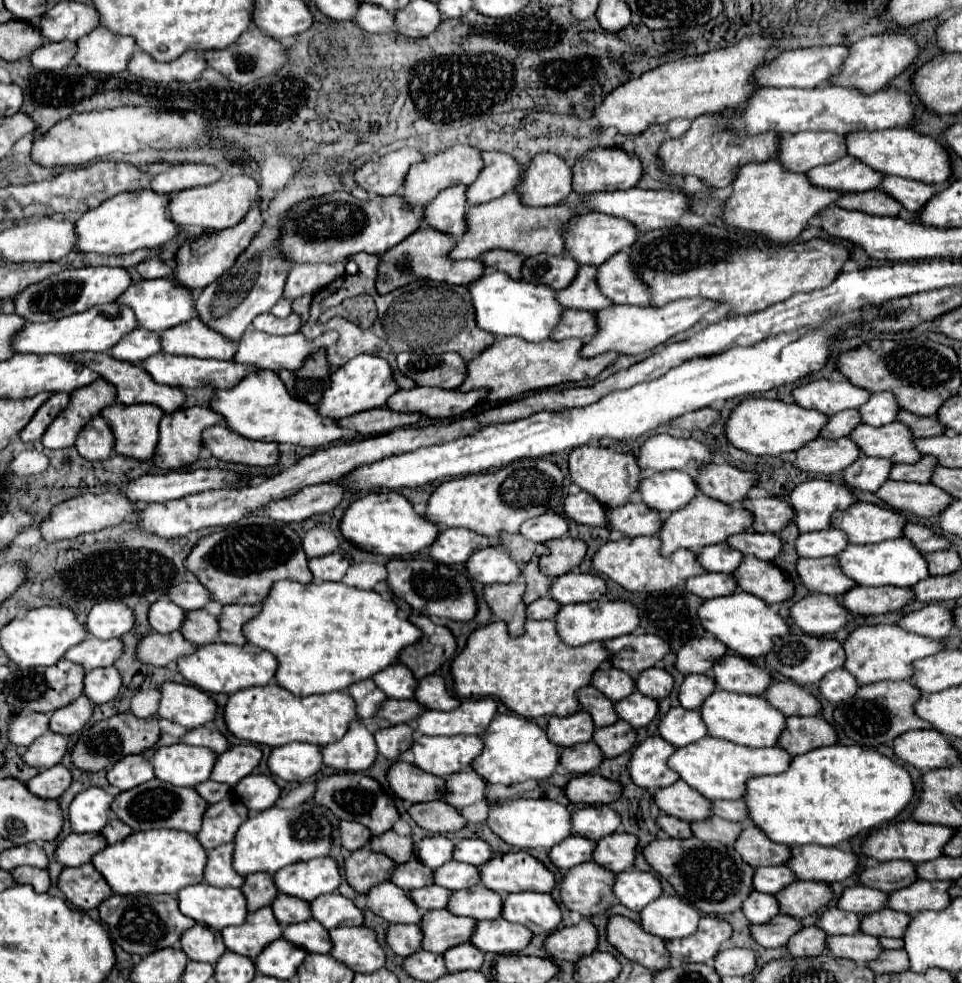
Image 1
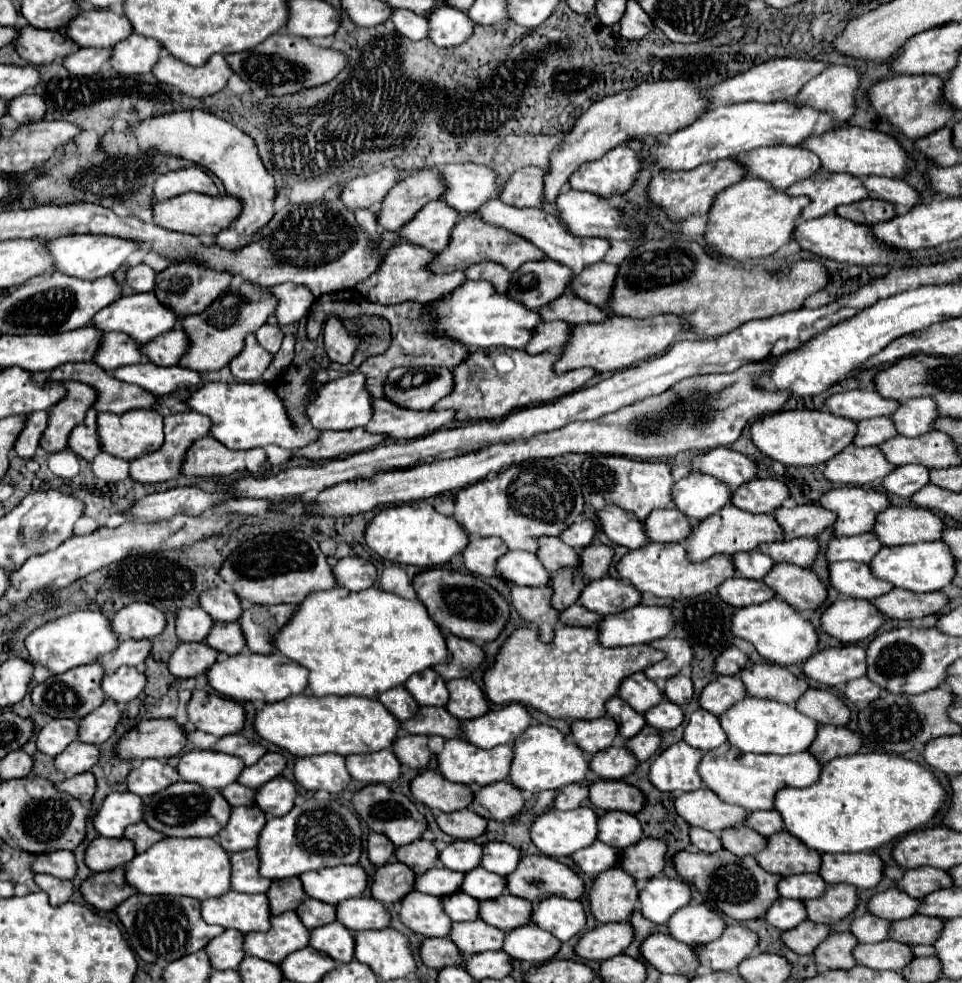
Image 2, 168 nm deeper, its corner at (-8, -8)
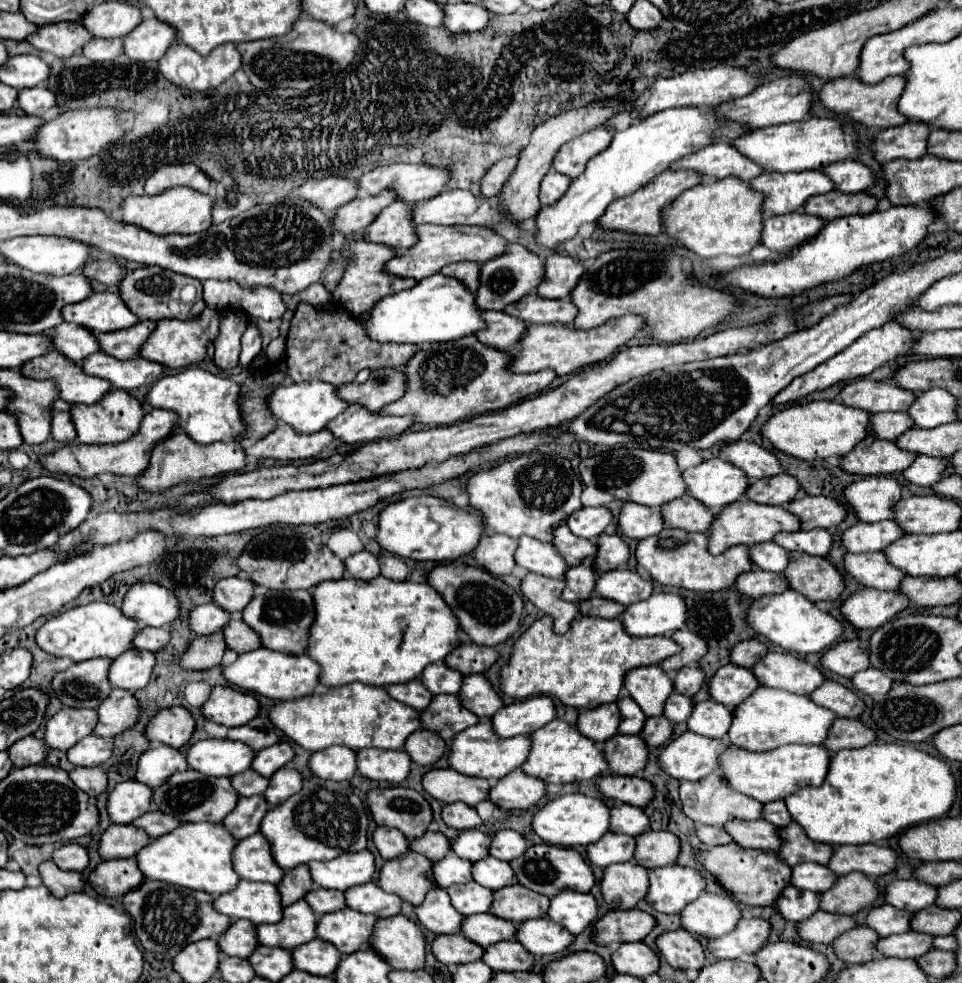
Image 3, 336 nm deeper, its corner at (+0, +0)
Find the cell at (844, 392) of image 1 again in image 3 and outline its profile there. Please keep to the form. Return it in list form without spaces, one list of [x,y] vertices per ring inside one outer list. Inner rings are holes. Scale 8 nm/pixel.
[[[856,379],[848,385],[844,385],[838,393],[838,401],[864,409],[868,413],[880,413],[880,411],[906,411],[910,403],[914,401],[914,393],[900,389],[894,383],[884,381],[870,381],[870,379]]]

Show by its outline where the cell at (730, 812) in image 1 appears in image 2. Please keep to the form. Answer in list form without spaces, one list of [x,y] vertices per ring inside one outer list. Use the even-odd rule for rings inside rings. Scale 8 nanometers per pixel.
[[[776,809],[750,813],[748,819],[746,819],[746,825],[750,825],[750,829],[756,829],[758,833],[762,833],[764,837],[770,837],[770,835],[774,835],[774,833],[784,829],[782,815]]]

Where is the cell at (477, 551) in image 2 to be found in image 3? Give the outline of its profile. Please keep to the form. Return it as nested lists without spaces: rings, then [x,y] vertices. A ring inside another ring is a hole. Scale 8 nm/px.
[[[482,535],[478,547],[472,551],[472,557],[482,569],[490,571],[492,575],[508,575],[514,567],[514,549],[516,549],[516,545],[518,545],[518,541],[512,539],[512,537],[506,537],[506,535]]]

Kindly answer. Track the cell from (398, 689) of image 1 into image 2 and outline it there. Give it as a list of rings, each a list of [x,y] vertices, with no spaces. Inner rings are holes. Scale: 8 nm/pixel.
[[[426,669],[424,673],[410,677],[410,681],[406,681],[404,687],[410,689],[418,705],[442,705],[444,707],[450,699],[446,681],[434,669]]]

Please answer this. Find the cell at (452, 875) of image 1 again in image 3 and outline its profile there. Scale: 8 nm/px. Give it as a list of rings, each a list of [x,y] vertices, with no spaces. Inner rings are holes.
[[[486,857],[484,861],[476,861],[472,869],[472,877],[478,885],[488,889],[502,889],[506,885],[514,885],[516,877],[506,861]]]

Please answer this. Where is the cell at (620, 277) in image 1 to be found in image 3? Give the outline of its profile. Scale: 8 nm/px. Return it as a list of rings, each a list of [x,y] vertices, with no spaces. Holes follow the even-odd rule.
[[[554,253],[546,259],[546,277],[538,285],[536,293],[548,299],[568,299],[570,289],[578,285],[578,277],[582,277],[582,273],[586,273],[586,267],[580,259]]]

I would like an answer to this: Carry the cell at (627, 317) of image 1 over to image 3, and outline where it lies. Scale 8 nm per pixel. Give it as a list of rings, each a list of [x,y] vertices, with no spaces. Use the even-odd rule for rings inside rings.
[[[624,315],[618,319],[610,319],[594,329],[574,329],[574,325],[530,325],[526,335],[522,337],[522,349],[512,361],[514,373],[536,373],[542,369],[554,369],[560,377],[578,371],[580,367],[590,367],[606,361],[620,347],[628,345],[630,339],[638,337],[646,327],[646,319],[642,315]]]

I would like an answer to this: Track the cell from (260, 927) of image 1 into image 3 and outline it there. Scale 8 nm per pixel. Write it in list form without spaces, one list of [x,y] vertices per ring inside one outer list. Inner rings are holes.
[[[302,899],[284,909],[282,921],[274,925],[258,925],[256,935],[260,945],[282,947],[290,951],[316,937],[316,915]]]

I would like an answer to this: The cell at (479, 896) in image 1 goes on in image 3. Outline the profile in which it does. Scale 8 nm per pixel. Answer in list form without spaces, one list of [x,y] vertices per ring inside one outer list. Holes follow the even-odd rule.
[[[510,885],[494,891],[494,901],[490,905],[492,915],[514,921],[516,925],[532,917],[544,917],[546,909],[548,897],[534,893],[522,885]]]

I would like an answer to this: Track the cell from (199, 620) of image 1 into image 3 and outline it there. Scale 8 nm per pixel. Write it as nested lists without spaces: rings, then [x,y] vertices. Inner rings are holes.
[[[234,613],[230,617],[230,625],[226,625],[226,629],[222,629],[222,633],[224,633],[224,641],[226,641],[228,649],[234,649],[236,653],[246,653],[250,649],[260,647],[258,635],[242,621],[240,613]]]

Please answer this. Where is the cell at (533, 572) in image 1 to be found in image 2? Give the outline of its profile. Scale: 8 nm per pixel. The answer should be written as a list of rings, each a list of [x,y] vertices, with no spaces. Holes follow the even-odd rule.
[[[566,567],[566,569],[560,569],[556,575],[554,575],[554,581],[550,583],[554,587],[554,597],[552,597],[552,605],[558,609],[558,611],[564,611],[568,609],[570,605],[574,605],[580,597],[580,591],[574,587],[574,575],[576,575],[578,567]]]

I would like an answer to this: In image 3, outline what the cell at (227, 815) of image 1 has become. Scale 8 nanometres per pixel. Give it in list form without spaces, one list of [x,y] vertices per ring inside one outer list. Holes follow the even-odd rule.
[[[254,795],[254,797],[240,797],[238,805],[232,809],[232,813],[228,813],[222,821],[222,825],[226,827],[226,831],[236,839],[244,839],[250,837],[258,831],[262,817],[268,811],[268,803],[262,795]]]

